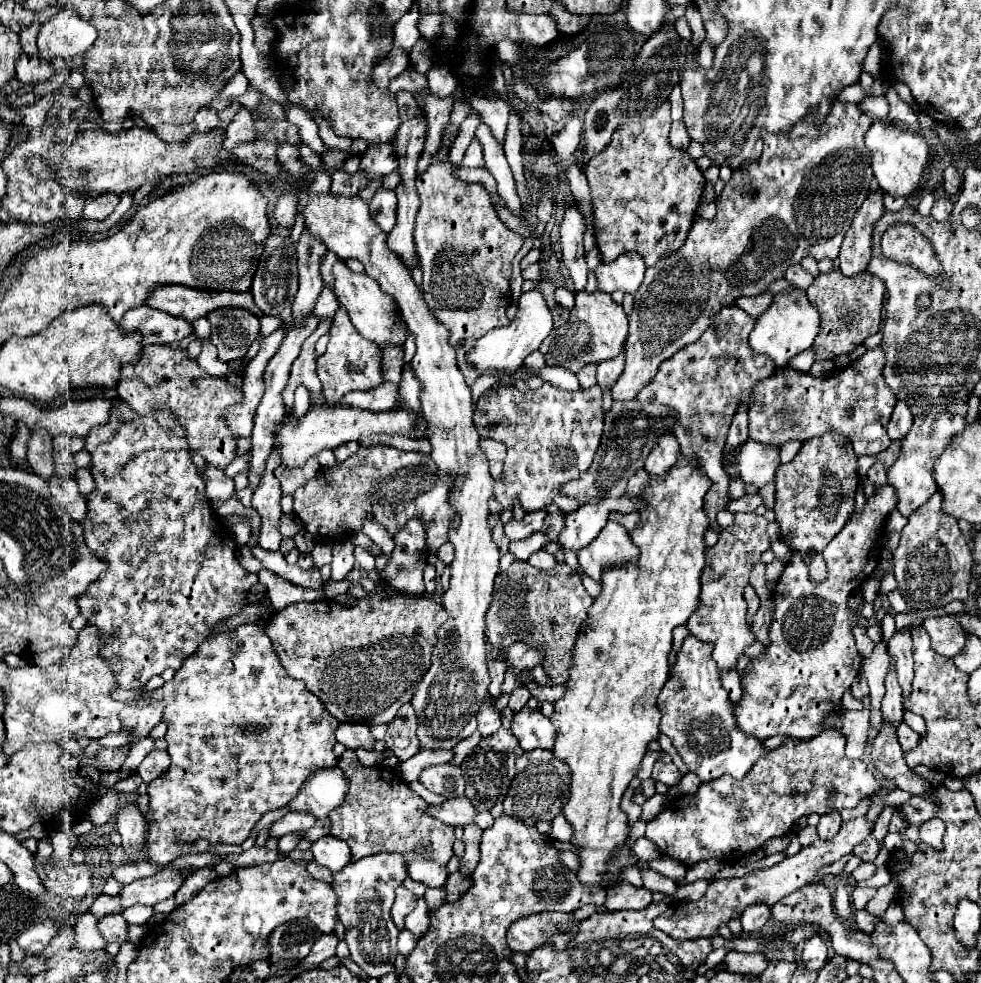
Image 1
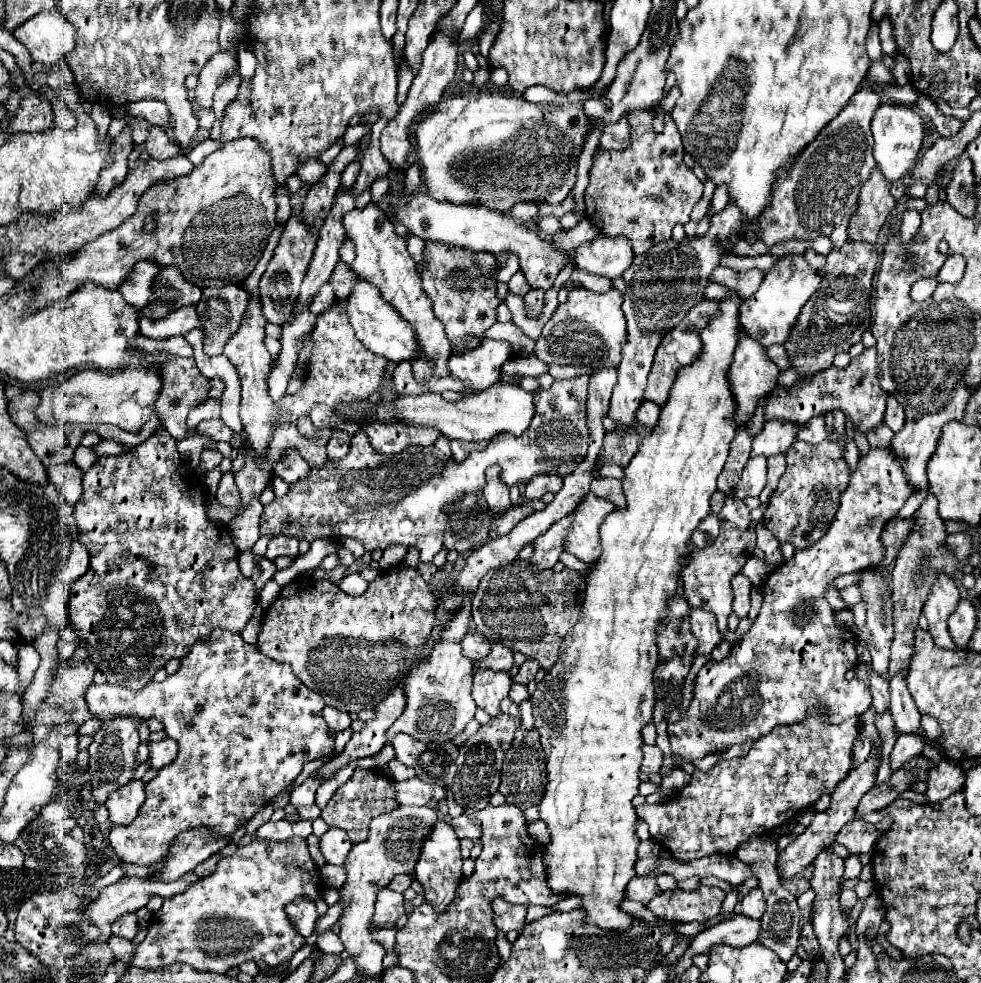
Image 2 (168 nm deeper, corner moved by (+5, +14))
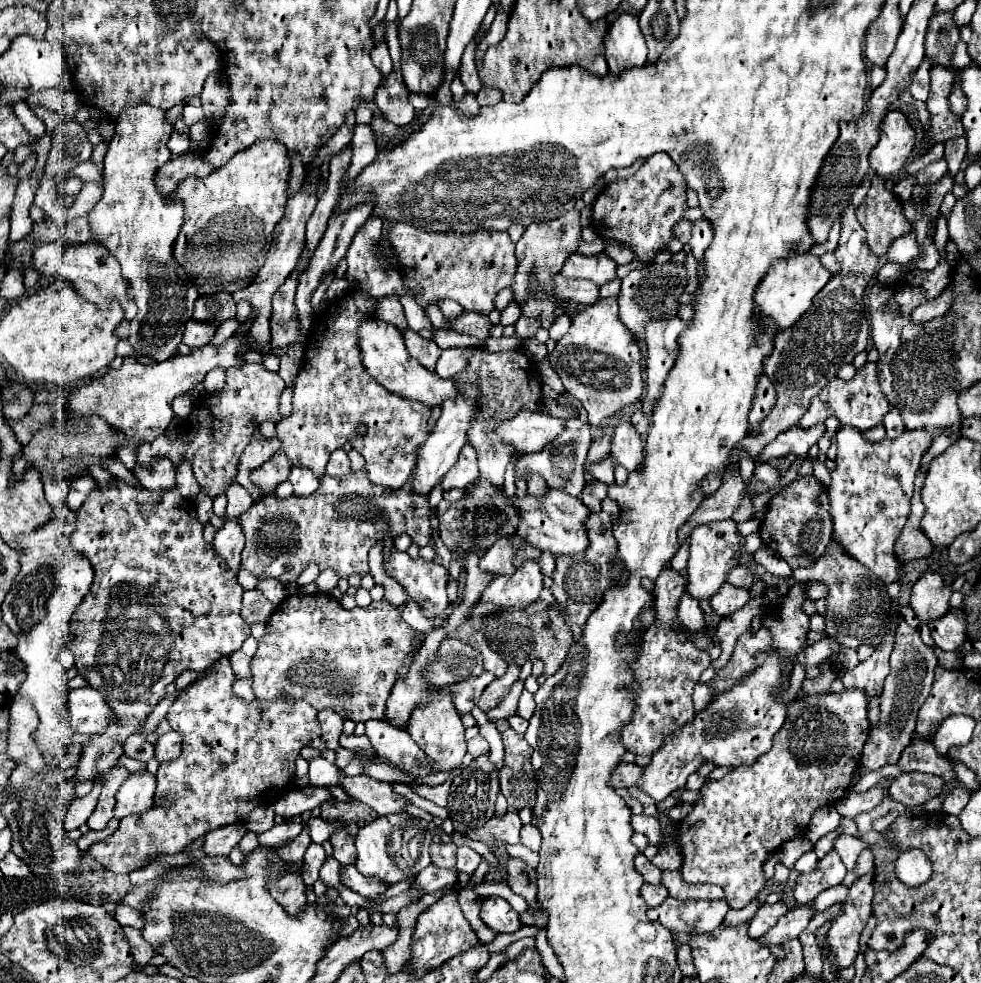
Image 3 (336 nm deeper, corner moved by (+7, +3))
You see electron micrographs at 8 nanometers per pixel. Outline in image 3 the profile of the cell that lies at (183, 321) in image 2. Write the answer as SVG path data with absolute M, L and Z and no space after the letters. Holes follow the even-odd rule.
M190 319L190 321L186 323L184 335L182 335L182 343L186 343L190 349L204 347L204 345L206 345L206 343L212 339L214 331L216 331L216 327Z

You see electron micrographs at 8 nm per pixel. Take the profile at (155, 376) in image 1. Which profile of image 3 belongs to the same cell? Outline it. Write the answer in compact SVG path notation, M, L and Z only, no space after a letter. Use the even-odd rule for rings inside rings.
M200 491L196 497L196 503L198 503L198 507L196 507L198 519L202 519L202 525L206 525L212 515L212 499L206 495L206 491Z

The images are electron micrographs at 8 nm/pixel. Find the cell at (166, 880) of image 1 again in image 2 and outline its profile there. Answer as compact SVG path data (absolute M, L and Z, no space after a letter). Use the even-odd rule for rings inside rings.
M208 828L188 830L188 832L184 832L184 836L176 838L176 842L172 844L172 848L166 856L164 870L156 872L154 876L164 882L178 880L182 874L194 870L198 864L208 860L212 854L226 848L228 842L230 842L230 838L214 836L212 832L208 832Z

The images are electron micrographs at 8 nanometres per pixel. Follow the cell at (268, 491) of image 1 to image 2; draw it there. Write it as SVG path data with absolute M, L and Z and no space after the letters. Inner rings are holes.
M248 294L250 302L248 302L248 312L244 314L244 320L238 328L238 332L228 340L226 348L224 348L224 356L228 356L228 360L236 366L238 376L240 376L240 384L242 384L242 402L240 402L240 418L244 424L244 430L248 434L248 444L254 448L256 454L260 454L260 460L264 460L266 456L266 448L270 442L270 436L274 432L274 400L268 394L268 374L270 374L270 362L272 356L264 346L264 326L266 326L266 316L262 314L260 308L260 294Z

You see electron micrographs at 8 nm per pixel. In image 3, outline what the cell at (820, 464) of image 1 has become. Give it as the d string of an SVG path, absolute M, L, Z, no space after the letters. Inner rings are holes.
M798 475L792 483L780 489L780 493L768 503L766 519L760 525L760 537L764 547L782 557L792 569L814 565L832 541L832 515L826 485L822 485L814 475Z

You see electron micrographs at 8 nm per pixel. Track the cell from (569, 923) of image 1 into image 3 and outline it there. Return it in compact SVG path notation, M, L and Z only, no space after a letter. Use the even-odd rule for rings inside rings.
M502 897L484 899L480 919L496 933L516 933L522 927L518 913Z

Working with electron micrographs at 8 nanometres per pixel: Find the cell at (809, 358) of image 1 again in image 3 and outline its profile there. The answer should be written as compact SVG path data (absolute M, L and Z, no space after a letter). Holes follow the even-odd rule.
M760 375L758 383L756 383L756 395L752 401L752 409L750 409L750 425L760 423L768 415L768 411L774 405L774 399L776 399L774 385L770 383L770 379L766 375Z

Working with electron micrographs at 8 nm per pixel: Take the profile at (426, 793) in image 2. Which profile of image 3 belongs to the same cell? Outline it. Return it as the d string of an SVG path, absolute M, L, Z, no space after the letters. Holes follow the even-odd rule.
M356 775L356 777L340 777L340 787L354 799L366 803L372 807L378 815L390 815L404 811L408 805L412 805L404 795L394 793L392 785L386 781L372 779L368 775Z

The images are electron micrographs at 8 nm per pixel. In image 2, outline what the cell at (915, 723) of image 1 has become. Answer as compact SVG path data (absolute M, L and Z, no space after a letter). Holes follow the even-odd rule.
M922 716L922 728L926 730L926 738L940 738L942 736L942 728L938 726L938 722L932 716Z

